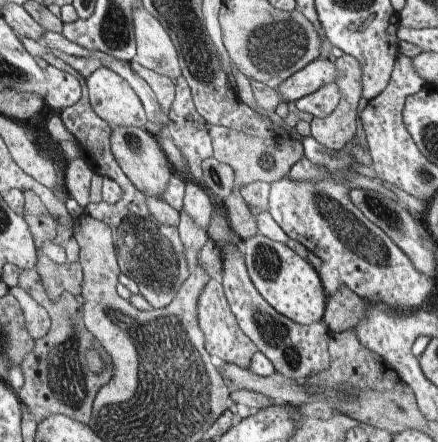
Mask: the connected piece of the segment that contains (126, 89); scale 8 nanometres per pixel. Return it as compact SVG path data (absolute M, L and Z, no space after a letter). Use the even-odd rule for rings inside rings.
M102 66L92 72L88 78L83 78L83 83L89 93L90 104L94 112L106 121L112 129L118 128L118 126L146 128L148 122L145 108L132 86L122 76L118 76L110 68Z

